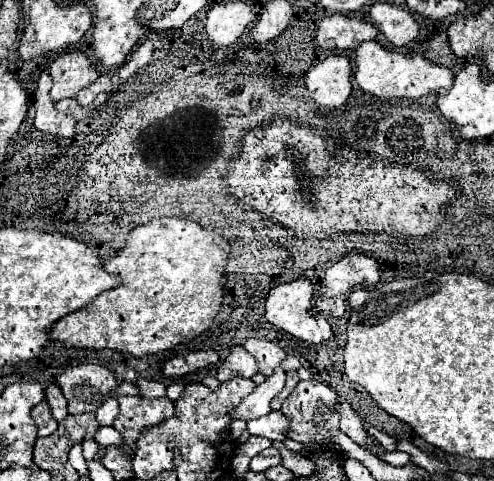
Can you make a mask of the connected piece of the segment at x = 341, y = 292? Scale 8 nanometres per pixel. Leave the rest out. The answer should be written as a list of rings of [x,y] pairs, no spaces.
[[[345,256],[345,260],[335,262],[335,268],[329,268],[323,278],[323,290],[315,301],[316,308],[323,308],[323,312],[341,318],[345,314],[345,300],[353,288],[359,286],[375,286],[379,282],[379,264],[369,256]]]

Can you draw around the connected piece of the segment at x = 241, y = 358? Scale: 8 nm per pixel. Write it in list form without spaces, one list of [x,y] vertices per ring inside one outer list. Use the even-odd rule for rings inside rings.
[[[235,346],[231,350],[231,354],[217,368],[219,382],[227,382],[237,376],[253,378],[255,374],[257,374],[257,360],[243,346]]]

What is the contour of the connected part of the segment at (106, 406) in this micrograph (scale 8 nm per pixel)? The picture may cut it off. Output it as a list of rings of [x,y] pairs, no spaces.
[[[111,396],[109,400],[103,402],[103,406],[97,410],[97,420],[101,426],[111,426],[113,420],[117,418],[119,414],[119,404],[117,404],[117,398]]]

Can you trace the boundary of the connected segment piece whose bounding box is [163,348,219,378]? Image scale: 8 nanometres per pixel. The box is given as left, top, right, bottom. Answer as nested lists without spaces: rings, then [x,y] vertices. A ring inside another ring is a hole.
[[[211,348],[207,350],[197,350],[197,352],[191,352],[187,356],[181,356],[181,358],[171,358],[163,364],[163,374],[173,378],[173,376],[183,376],[183,374],[191,374],[199,368],[205,368],[205,366],[211,366],[211,364],[217,364],[219,362],[219,354]]]

